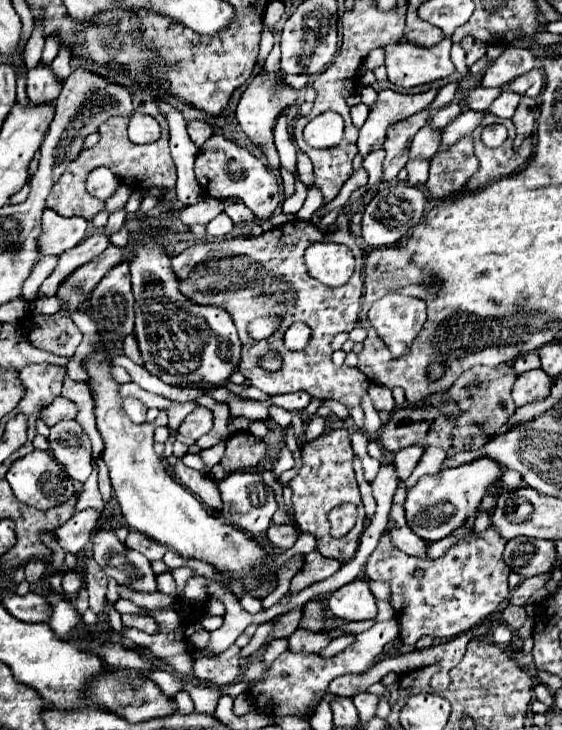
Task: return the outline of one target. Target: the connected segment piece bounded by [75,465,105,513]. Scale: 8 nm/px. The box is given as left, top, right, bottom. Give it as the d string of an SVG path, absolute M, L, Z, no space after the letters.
M93 465L93 468L94 471L90 478L83 484L83 489L79 495L75 513L84 510L85 507L93 507L100 512L103 512L105 509L105 503L98 488L98 469L96 465Z

